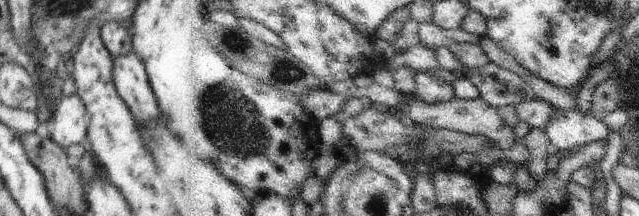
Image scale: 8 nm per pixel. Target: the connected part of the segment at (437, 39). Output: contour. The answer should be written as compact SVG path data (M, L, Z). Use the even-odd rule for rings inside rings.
M433 20L419 23L421 43L430 47L450 47L454 43L477 43L480 37L476 33L468 33L461 28L444 29Z

